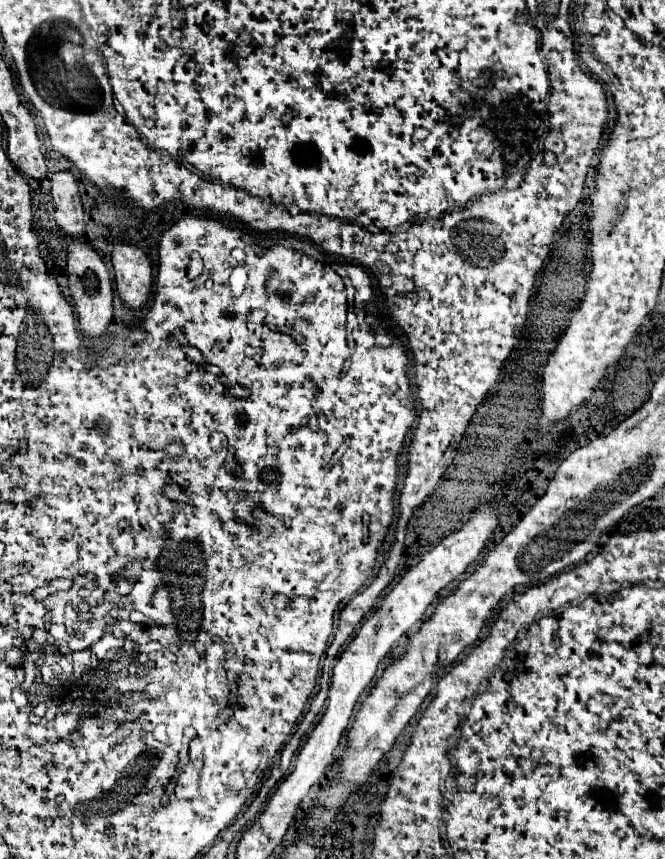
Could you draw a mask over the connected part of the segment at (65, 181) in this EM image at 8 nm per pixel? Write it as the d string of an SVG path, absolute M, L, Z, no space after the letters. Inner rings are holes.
M58 171L52 175L50 183L56 207L56 223L66 231L66 235L82 239L85 230L85 212L80 203L78 179L70 171Z

